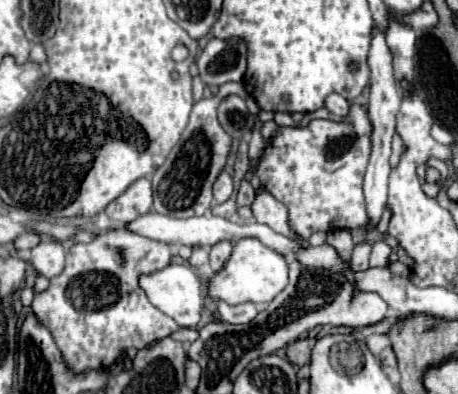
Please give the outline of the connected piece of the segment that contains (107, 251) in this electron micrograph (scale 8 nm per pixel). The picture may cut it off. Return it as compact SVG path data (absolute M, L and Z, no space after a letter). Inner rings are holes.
M128 230L106 232L106 234L96 236L90 244L70 246L64 272L50 280L48 290L34 296L32 312L52 332L66 364L74 372L108 368L112 362L122 358L122 350L126 350L130 346L146 348L150 342L166 338L180 328L170 316L166 316L154 304L150 304L150 300L144 296L144 290L138 286L140 274L150 274L154 270L168 266L170 256L172 256L172 252L170 252L168 244L142 238Z

